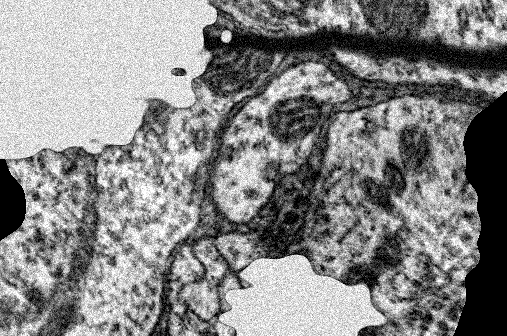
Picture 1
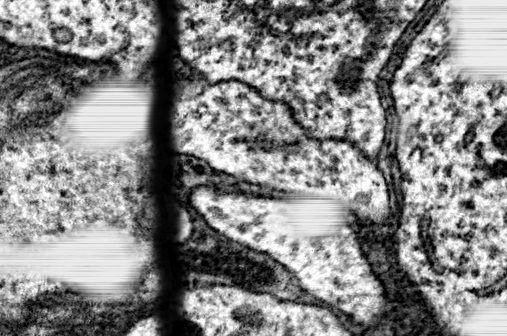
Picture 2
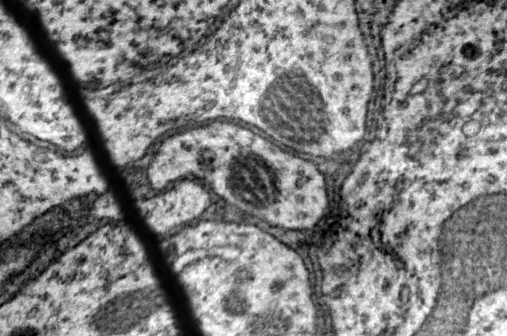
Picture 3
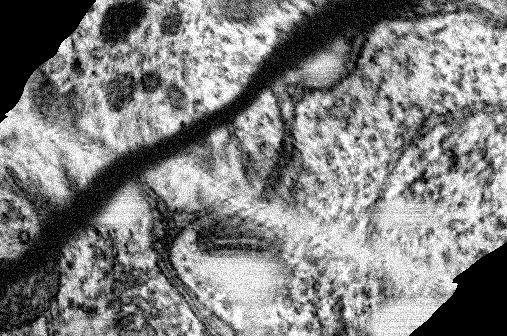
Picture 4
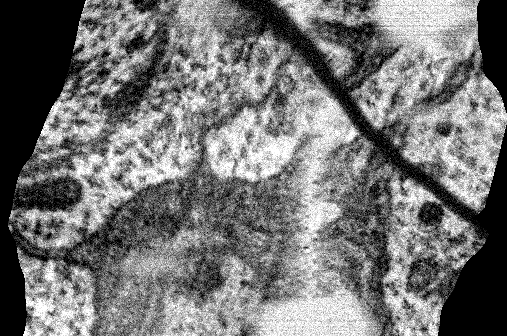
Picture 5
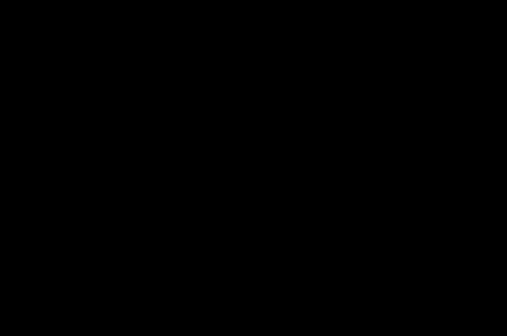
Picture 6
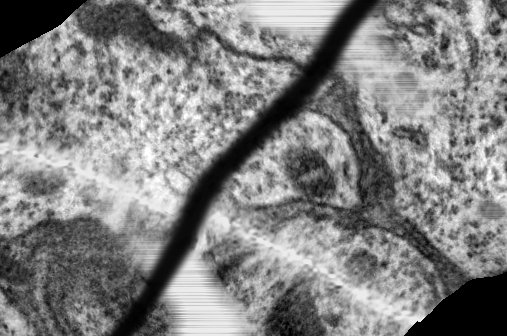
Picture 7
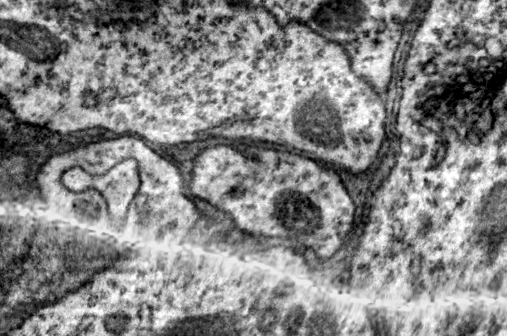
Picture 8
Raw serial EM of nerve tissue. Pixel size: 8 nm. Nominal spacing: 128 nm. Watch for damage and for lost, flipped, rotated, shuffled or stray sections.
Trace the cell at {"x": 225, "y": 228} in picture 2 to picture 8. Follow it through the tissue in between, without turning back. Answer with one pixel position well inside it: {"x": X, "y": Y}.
{"x": 275, "y": 194}

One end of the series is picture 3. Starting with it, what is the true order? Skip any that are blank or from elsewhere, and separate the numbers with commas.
3, 4, 1, 8, 7, 2, 5

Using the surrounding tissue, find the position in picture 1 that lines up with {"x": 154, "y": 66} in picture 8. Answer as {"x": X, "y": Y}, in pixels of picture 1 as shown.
{"x": 120, "y": 199}

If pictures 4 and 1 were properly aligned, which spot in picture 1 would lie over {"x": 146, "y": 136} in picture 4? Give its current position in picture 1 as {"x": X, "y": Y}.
{"x": 373, "y": 128}

